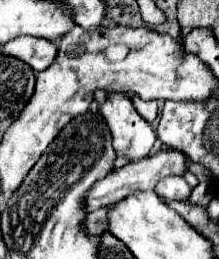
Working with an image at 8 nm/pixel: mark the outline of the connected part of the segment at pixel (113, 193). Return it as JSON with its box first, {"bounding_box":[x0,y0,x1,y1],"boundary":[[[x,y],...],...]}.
{"bounding_box":[85,150,185,212],"boundary":[[[171,150],[171,152],[159,152],[151,158],[145,158],[141,162],[131,162],[131,164],[125,164],[123,168],[117,168],[113,170],[111,174],[107,174],[105,178],[101,178],[101,182],[95,182],[89,190],[89,194],[85,196],[85,210],[87,212],[93,212],[93,210],[99,210],[103,206],[109,206],[109,204],[115,204],[119,202],[121,198],[129,196],[131,192],[135,190],[153,190],[155,184],[165,178],[165,176],[171,176],[171,174],[185,174],[185,154],[179,152],[179,150]]]}

